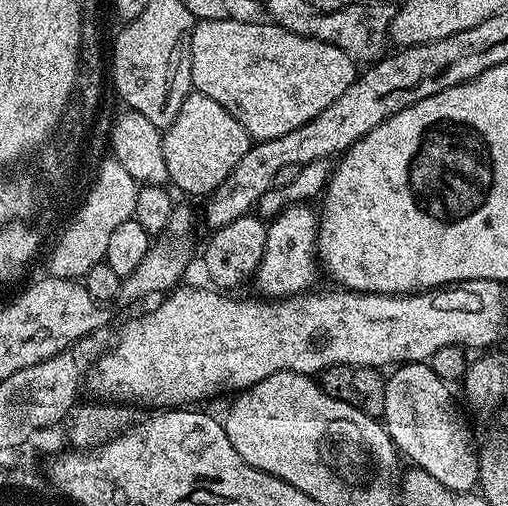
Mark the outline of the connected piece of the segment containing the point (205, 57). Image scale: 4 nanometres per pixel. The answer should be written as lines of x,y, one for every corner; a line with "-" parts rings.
232,16
223,19
199,21
191,35
191,79
196,92
215,99
219,107
227,107
231,115
249,132
254,142
279,139
295,127
303,127
319,111
331,107
347,87
359,76
358,62
331,43
316,41
303,35
295,35
272,23
260,25
257,21
233,21

